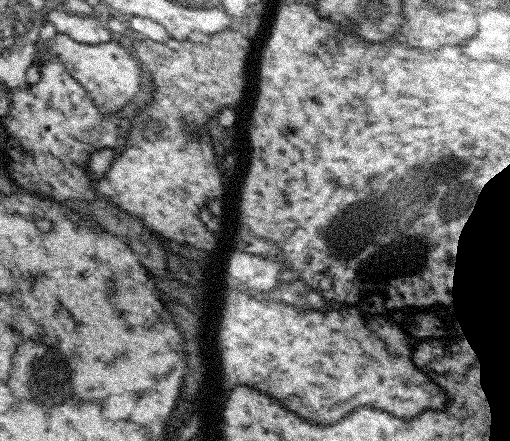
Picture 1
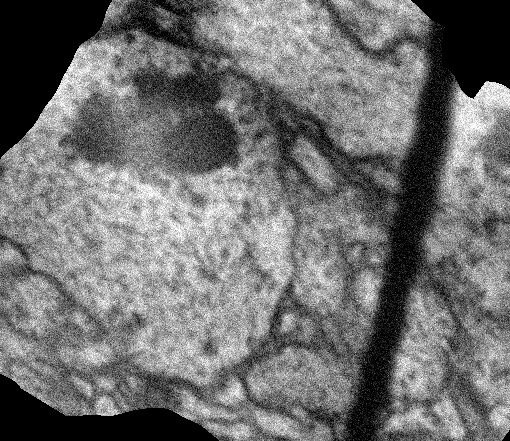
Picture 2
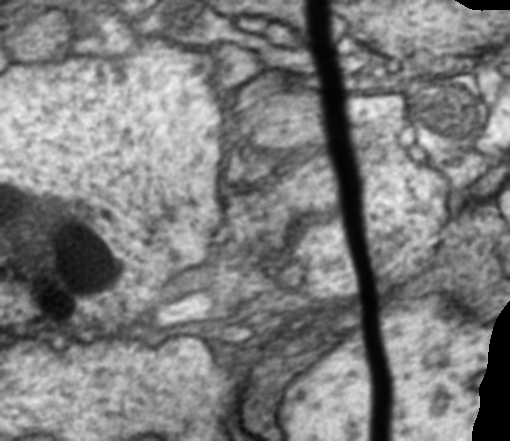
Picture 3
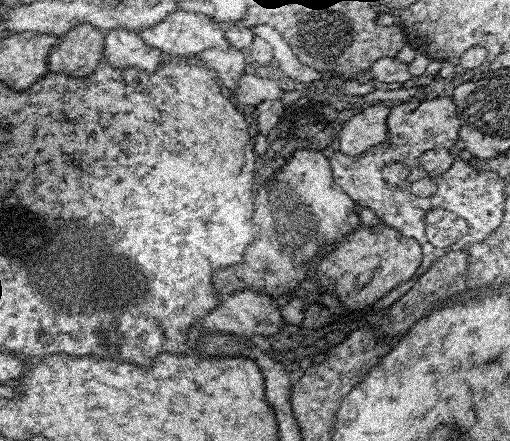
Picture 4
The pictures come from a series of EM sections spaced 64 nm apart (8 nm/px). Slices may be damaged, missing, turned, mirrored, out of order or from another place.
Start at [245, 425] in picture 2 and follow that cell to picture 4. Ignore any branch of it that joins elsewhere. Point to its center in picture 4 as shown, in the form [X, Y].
[260, 53]

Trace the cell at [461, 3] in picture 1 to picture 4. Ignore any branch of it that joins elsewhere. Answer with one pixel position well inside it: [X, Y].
[82, 49]

